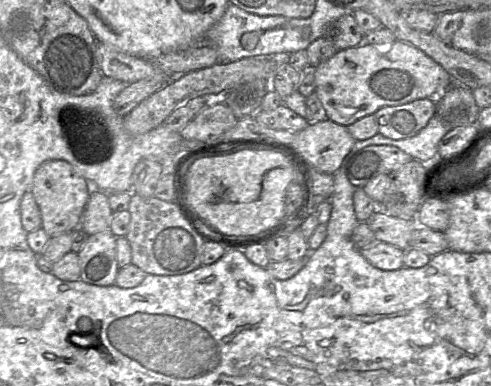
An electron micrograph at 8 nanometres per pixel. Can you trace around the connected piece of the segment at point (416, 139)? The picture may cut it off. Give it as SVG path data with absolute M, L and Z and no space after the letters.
M435 114L427 125L413 137L394 140L377 133L366 140L356 140L351 152L357 152L370 145L390 145L401 149L413 159L428 165L435 158L440 157L438 154L438 144L452 128L454 127L451 127L448 122Z

